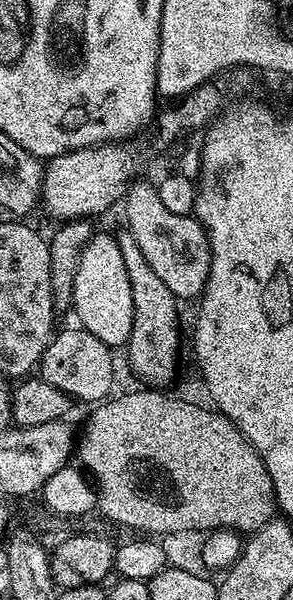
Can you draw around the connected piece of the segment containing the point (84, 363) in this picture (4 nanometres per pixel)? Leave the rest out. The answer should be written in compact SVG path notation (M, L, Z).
M79 325L57 330L38 364L39 378L44 379L54 389L62 389L68 398L77 404L96 405L113 394L112 378L116 375L116 363L112 360L113 348L108 347L94 333L85 331Z

